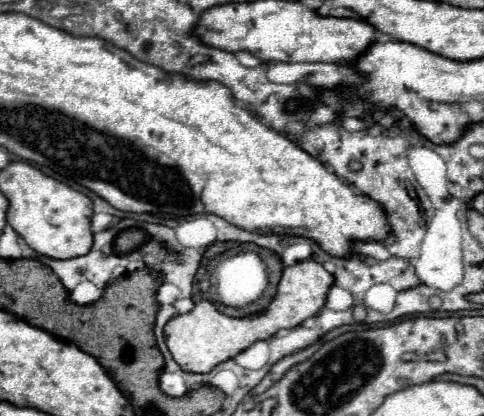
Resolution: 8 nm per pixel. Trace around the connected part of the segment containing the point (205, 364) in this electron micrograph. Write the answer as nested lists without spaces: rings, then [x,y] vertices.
[[[302,260],[294,266],[284,268],[280,284],[278,284],[278,294],[274,296],[270,306],[262,310],[260,314],[246,316],[246,318],[230,318],[220,314],[214,308],[214,304],[210,304],[208,300],[200,300],[194,306],[194,310],[172,318],[166,324],[164,328],[166,346],[184,372],[198,372],[198,374],[210,372],[214,366],[234,358],[236,354],[246,350],[250,344],[258,340],[266,340],[282,328],[296,328],[306,318],[316,316],[322,310],[326,302],[326,292],[332,284],[334,284],[334,276],[326,272],[320,262]]]

